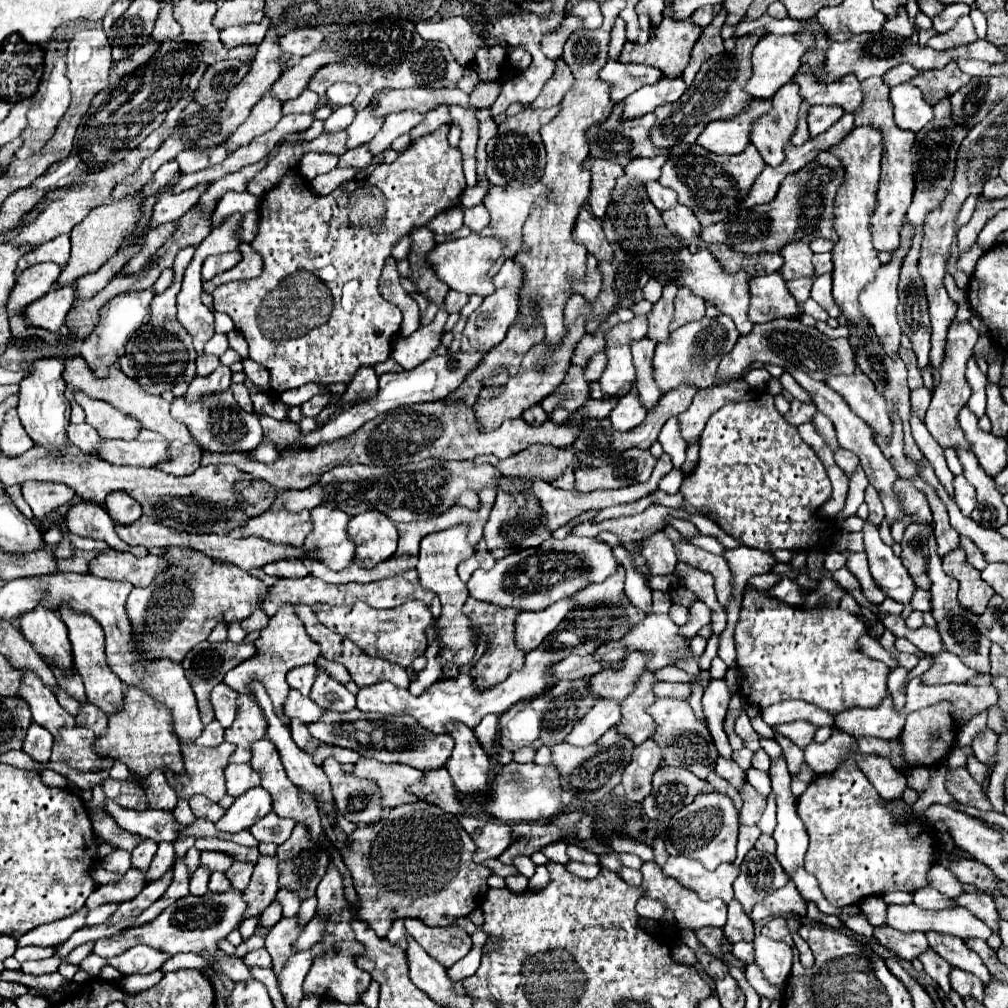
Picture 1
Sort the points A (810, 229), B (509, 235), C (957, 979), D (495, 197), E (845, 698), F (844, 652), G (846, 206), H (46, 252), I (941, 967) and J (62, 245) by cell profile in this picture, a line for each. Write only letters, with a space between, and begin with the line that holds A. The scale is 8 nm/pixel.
A
B D
C
E F
G
H J
I

